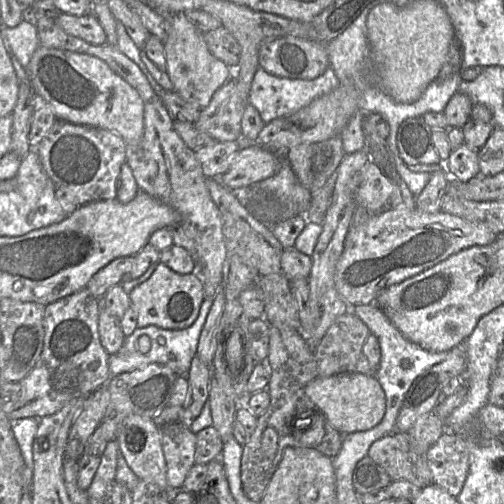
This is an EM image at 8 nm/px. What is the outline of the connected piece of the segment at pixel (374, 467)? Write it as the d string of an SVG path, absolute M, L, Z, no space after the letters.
M368 456L362 458L354 468L353 485L358 495L384 489L391 482L388 473Z

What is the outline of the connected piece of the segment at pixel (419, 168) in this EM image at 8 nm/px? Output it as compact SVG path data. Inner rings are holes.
M421 117L405 119L397 130L396 144L406 167L414 172L428 172L433 168L418 164L443 163L431 139L431 128Z

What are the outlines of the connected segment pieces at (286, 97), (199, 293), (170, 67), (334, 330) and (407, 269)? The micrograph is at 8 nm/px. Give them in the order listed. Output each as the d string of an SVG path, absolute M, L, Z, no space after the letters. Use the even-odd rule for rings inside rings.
M330 66L312 80L277 77L259 67L253 77L247 101L258 110L263 122L267 124L273 119L299 111L316 98L333 91L338 85L339 79Z
M157 263L152 275L129 293L131 306L137 313L137 327L157 326L176 330L190 326L197 318L204 299L201 276L197 270L190 274L179 274L163 263Z
M184 13L166 15L167 37L163 41L166 72L173 84L173 91L198 108L205 108L213 94L231 77L232 69L209 51L204 36Z
M351 311L337 317L314 349L319 377L329 377L342 372L357 372L376 376L374 369L363 353L363 345L370 333L367 325Z
M404 205L385 209L348 231L337 262L335 286L349 304L371 304L385 288L398 284L465 248L488 245L498 235L487 224L442 211L427 213Z

